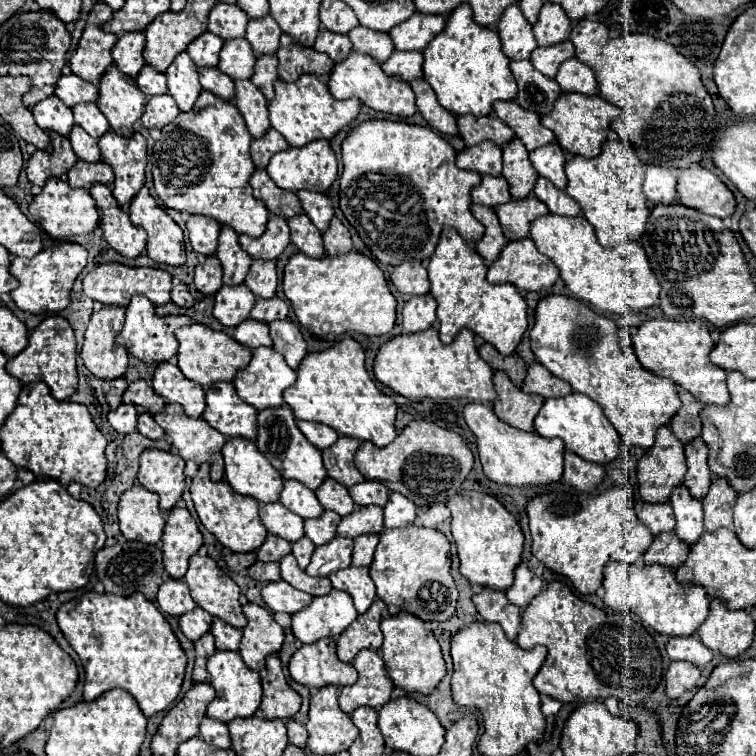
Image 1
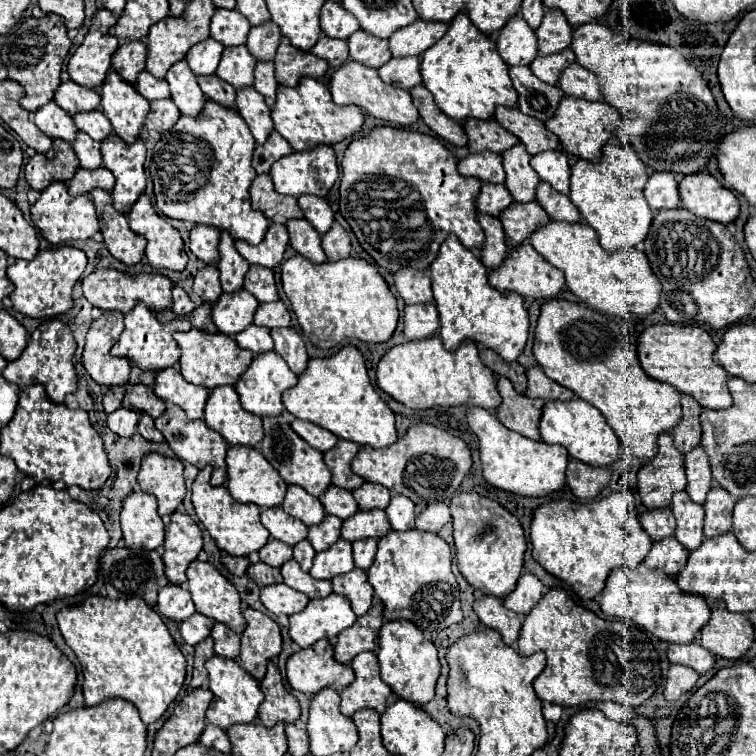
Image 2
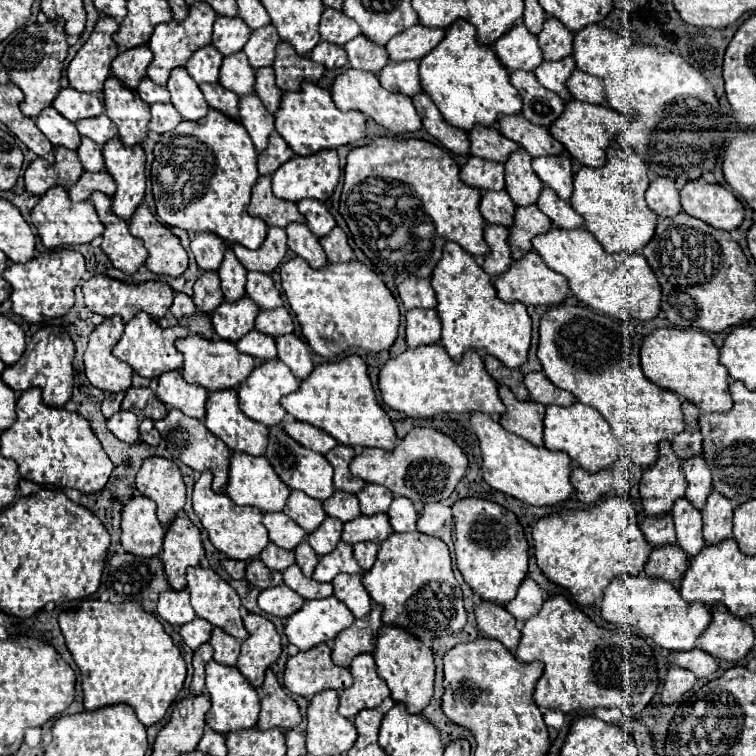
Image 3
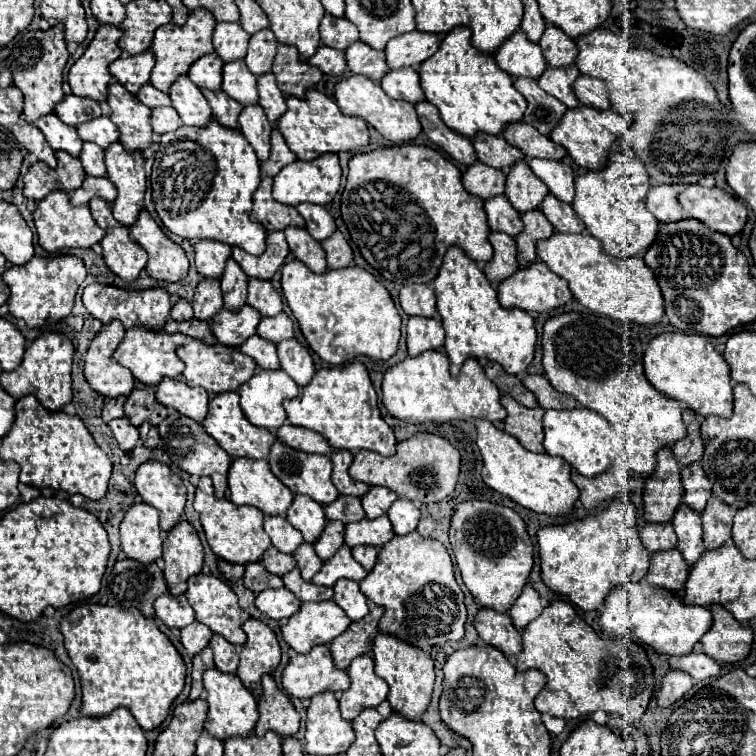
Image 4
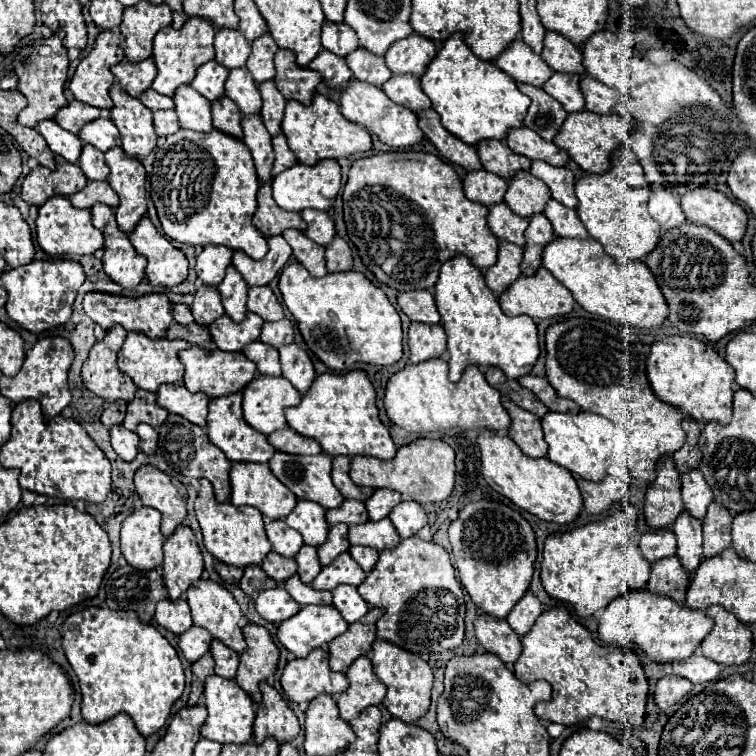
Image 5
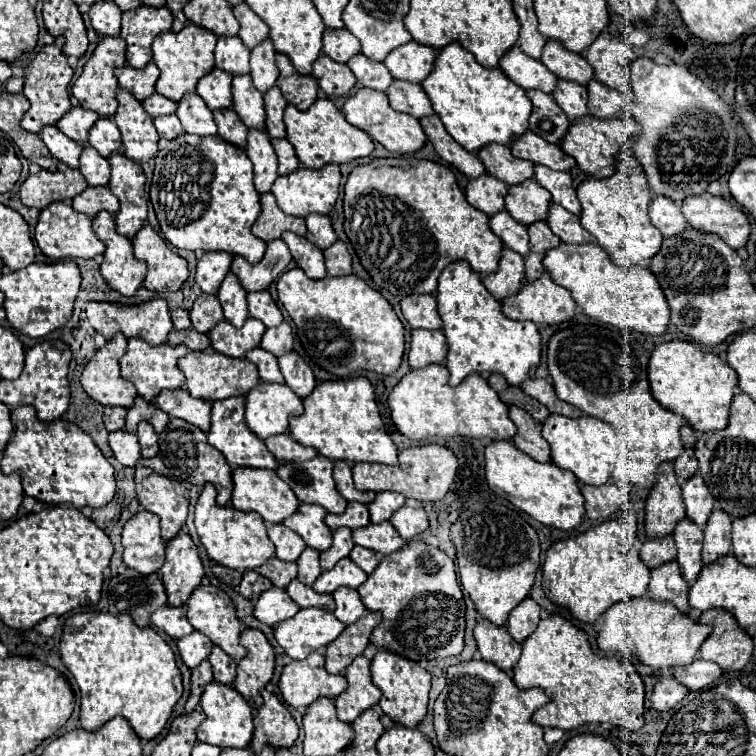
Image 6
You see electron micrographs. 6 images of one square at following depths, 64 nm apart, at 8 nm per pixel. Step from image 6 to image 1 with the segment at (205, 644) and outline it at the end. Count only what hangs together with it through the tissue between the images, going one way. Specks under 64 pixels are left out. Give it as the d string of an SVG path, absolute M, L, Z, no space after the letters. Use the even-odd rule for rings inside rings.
M194 608L192 612L188 612L180 618L180 628L182 628L184 636L192 642L202 638L210 630L210 626L212 626L212 616L208 612L204 612L202 608Z

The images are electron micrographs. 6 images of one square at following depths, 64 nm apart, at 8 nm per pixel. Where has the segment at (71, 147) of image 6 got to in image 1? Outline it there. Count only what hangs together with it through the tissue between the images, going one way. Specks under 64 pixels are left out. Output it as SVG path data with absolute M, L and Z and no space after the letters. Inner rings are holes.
M50 96L46 100L42 100L40 104L36 104L32 108L34 120L42 130L48 132L56 132L62 136L68 136L68 132L74 126L74 118L72 118L72 110L64 104L60 104L60 100L56 96Z

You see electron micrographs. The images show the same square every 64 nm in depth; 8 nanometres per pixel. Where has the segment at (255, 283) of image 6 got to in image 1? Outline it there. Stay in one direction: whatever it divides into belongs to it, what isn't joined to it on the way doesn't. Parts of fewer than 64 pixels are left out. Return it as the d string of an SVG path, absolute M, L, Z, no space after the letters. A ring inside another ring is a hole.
M270 216L268 228L260 238L248 238L248 236L238 236L238 244L242 246L244 252L248 252L252 258L260 260L278 260L282 250L290 244L290 228L286 220L278 216Z

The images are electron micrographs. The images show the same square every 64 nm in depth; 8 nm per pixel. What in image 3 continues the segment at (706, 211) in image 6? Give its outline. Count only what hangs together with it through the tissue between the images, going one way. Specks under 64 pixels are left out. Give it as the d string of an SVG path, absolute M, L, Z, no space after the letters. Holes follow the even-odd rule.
M702 178L686 182L686 186L680 190L680 202L682 202L682 208L684 208L686 214L690 214L694 218L700 218L706 224L710 224L714 228L720 228L720 230L726 230L726 232L736 230L744 220L742 202L730 190L726 190L718 184L708 184Z

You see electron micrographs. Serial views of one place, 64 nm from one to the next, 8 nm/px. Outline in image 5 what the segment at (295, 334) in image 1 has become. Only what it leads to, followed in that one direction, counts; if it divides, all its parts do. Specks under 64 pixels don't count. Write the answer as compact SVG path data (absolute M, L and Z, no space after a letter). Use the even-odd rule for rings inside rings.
M288 344L282 346L280 350L280 364L282 364L282 376L298 390L298 392L308 392L308 388L312 386L316 374L314 374L314 366L308 358L308 354L298 348L296 344Z

